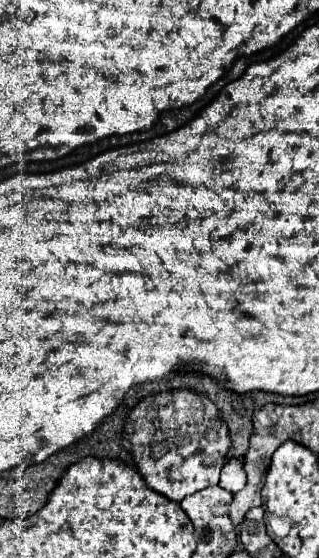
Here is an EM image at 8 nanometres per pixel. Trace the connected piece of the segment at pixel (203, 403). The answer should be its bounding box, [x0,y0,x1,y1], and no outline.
[126,389,230,501]

